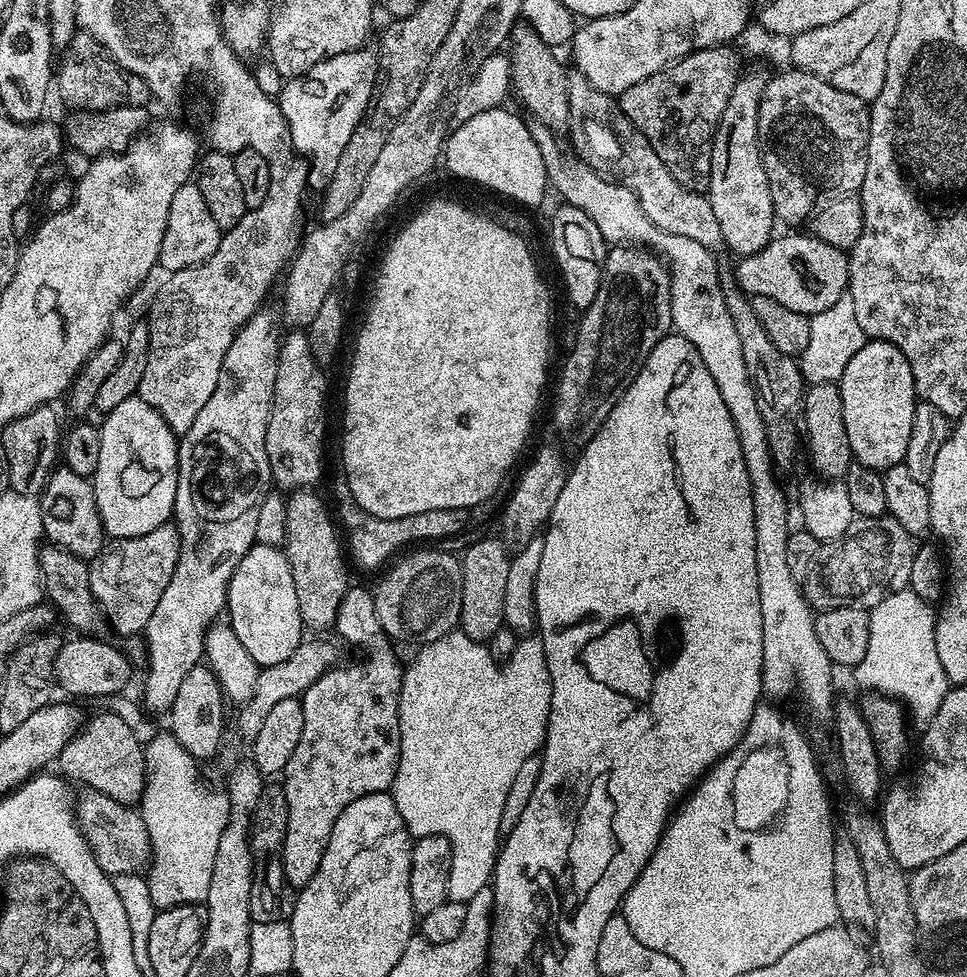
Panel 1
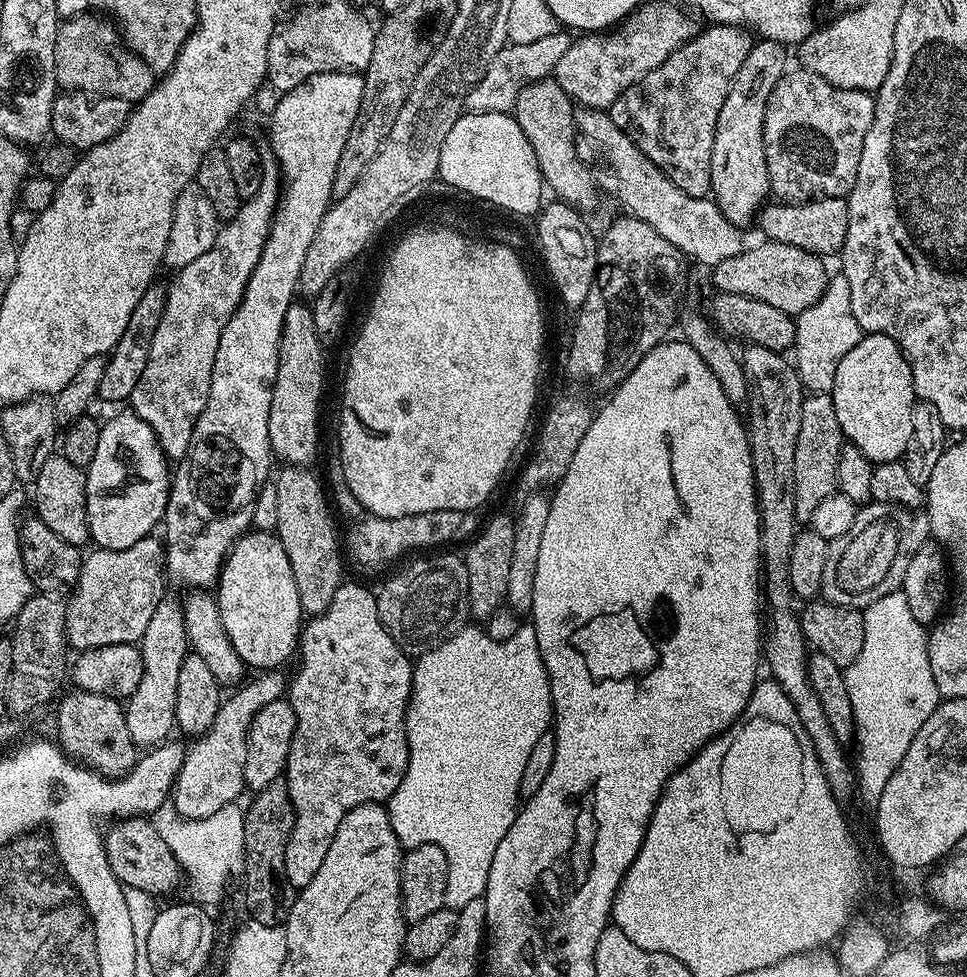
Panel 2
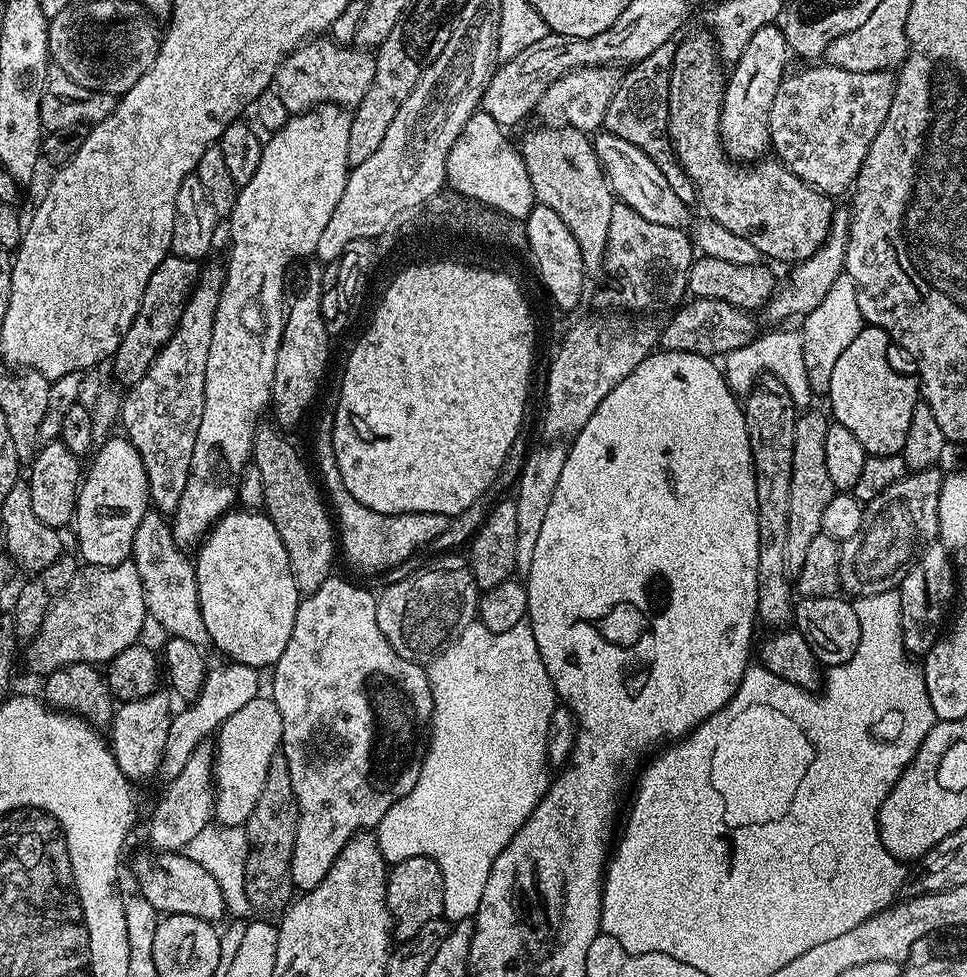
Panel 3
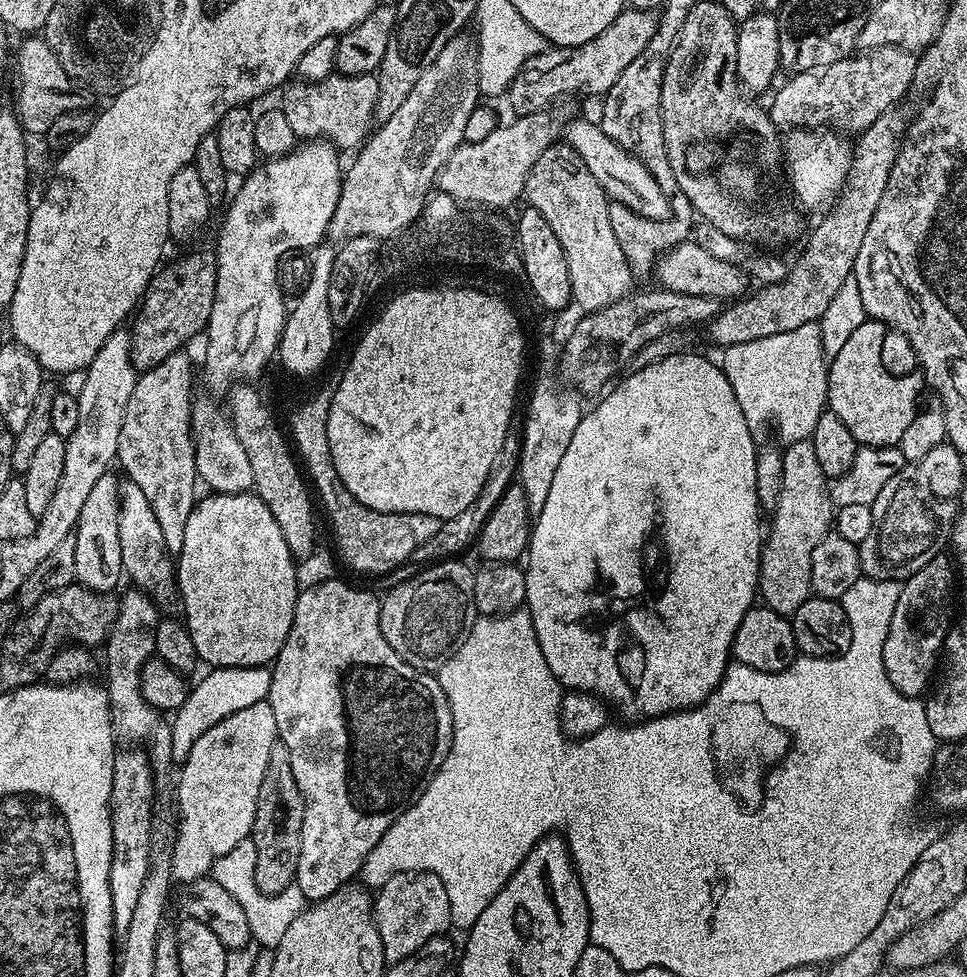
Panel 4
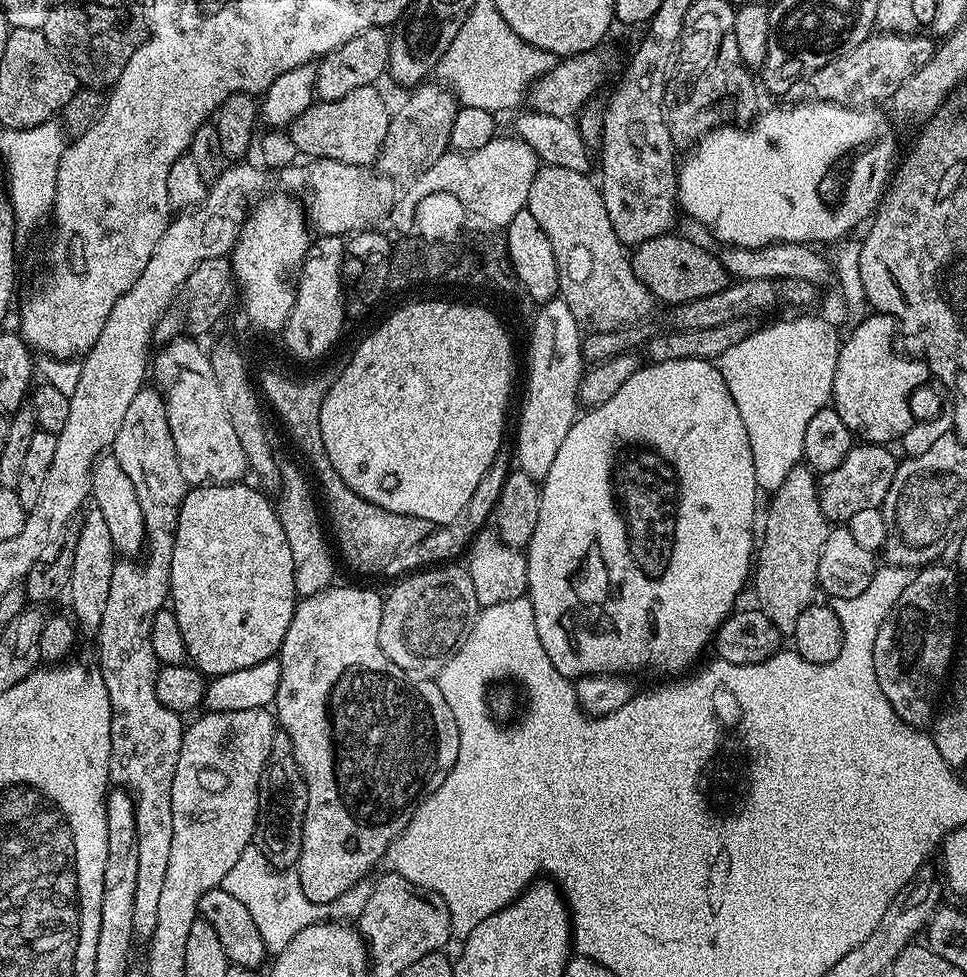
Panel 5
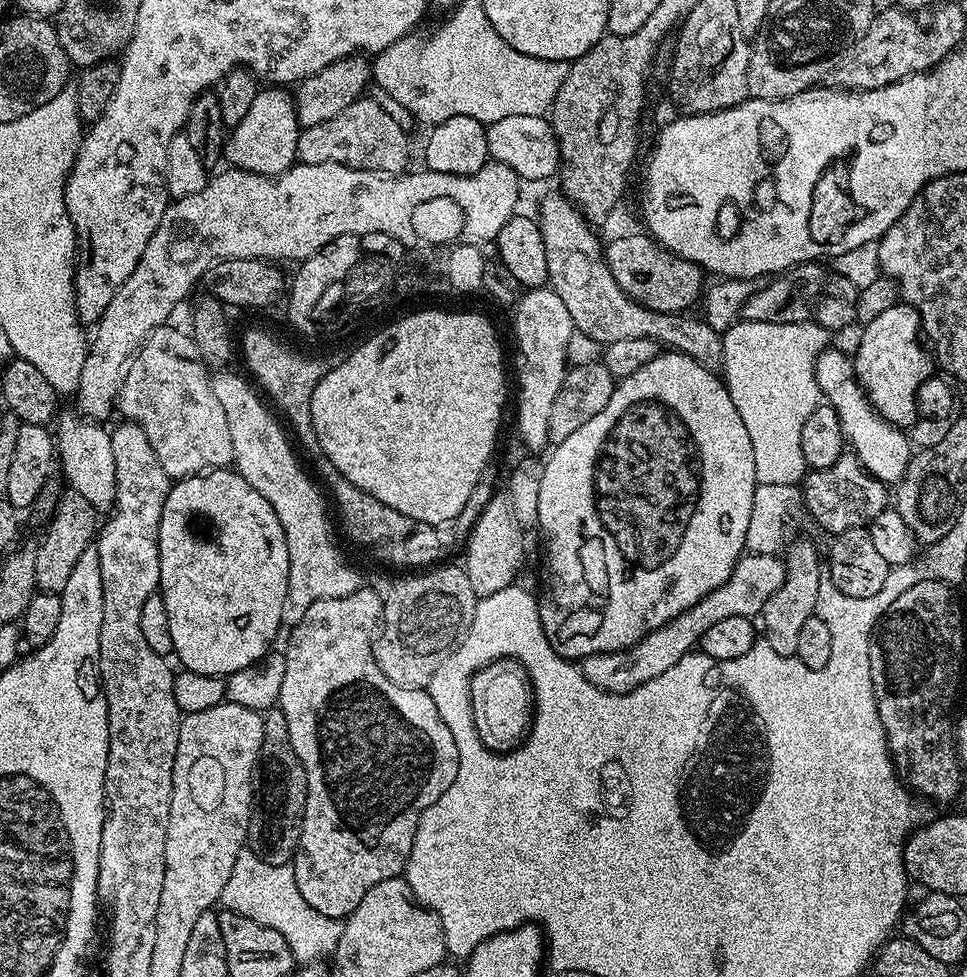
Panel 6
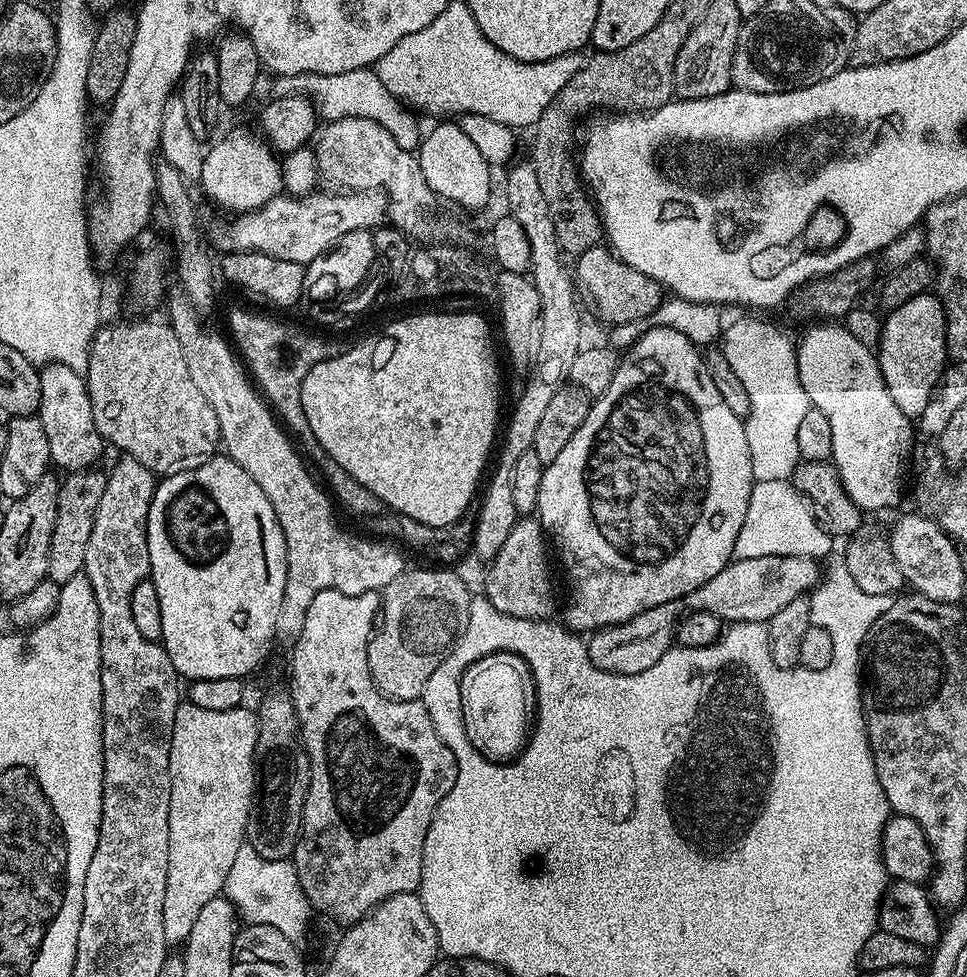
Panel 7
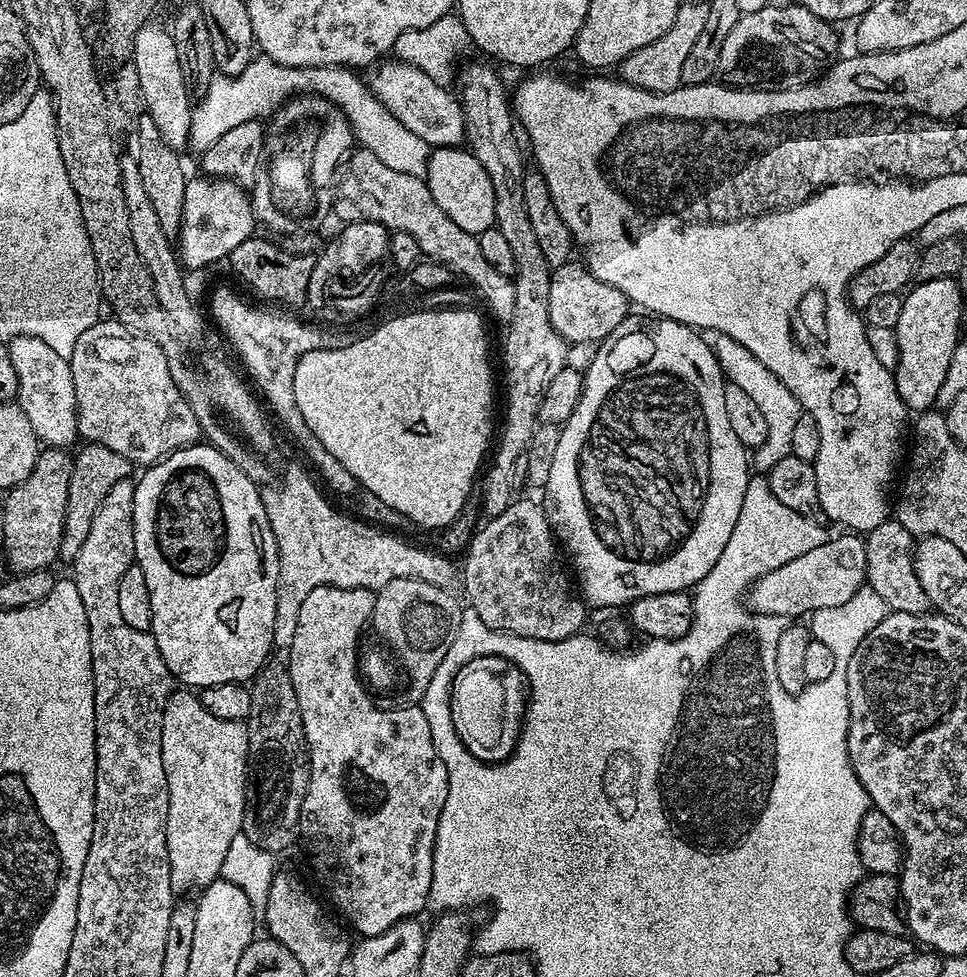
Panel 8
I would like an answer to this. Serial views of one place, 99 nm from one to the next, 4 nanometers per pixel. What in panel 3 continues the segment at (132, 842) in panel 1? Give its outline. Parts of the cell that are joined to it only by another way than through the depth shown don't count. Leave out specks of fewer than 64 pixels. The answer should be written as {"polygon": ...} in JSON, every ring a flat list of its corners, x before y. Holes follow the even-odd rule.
{"polygon":[[140,852,132,860,132,872,140,883,139,895,154,908,157,914,190,914,209,922,220,922,226,916,222,890,218,890,218,880,207,870,202,870,186,854,180,852,160,852,160,864,152,856]]}

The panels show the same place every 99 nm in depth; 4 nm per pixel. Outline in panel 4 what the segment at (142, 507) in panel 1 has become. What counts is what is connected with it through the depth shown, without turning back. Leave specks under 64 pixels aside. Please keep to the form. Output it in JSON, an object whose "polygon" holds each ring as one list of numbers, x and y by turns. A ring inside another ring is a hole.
{"polygon":[[109,470,105,476,98,478,94,490,86,497,82,514,74,529,74,566,76,580,85,588,94,592,111,593,112,587,122,580,122,542,118,540,118,520,120,518,120,485,115,471]]}

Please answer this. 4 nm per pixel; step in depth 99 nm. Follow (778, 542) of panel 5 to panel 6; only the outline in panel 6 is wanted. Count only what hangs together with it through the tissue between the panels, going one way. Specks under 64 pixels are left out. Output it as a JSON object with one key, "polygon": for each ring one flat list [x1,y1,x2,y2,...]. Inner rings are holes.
{"polygon":[[793,539,783,553,784,584,766,602,762,613,762,636,774,650,774,654,795,656,798,650,798,633,806,618,813,616,818,602,818,586,822,579,822,556,808,540]]}

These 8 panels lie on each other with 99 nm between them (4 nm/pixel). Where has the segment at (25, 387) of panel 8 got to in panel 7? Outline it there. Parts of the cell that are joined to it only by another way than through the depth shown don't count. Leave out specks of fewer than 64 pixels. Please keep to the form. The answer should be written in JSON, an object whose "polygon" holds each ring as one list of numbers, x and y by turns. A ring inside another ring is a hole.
{"polygon":[[46,364,39,369,40,406,38,415,42,430,46,430,46,442,50,442,52,464,63,470,83,470,93,467,96,459,106,449,106,441,94,426,94,410,90,410,90,398,85,377,70,370,70,366]]}

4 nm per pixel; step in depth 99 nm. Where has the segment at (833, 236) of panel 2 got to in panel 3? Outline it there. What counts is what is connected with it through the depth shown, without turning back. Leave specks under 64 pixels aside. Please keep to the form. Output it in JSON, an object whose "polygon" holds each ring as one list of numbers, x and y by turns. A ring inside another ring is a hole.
{"polygon":[[702,122,676,126,671,138,679,167,684,167,683,175,692,180,695,199,708,211,705,212,707,219,752,243,765,259,800,263,816,253,828,237,833,201,802,182,779,160,764,158,755,166,734,166,724,155,724,148,712,148,707,143,692,144,692,140,706,140,706,128,702,136]]}

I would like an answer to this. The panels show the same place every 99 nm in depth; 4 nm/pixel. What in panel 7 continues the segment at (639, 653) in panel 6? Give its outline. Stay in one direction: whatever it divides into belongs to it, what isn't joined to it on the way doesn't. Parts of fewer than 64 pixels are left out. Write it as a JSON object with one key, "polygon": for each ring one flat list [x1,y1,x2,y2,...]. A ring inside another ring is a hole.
{"polygon":[[808,554,733,559,717,576,710,578,710,582,698,586,698,590,683,600,671,600,657,608,639,612,624,624,596,629,586,640,590,662,594,662,598,670,606,670,610,674,642,674,642,670,650,670,650,666,654,666,654,662,673,647,676,625,686,609,709,612,722,622,763,624,772,620,778,610,790,606,794,598,811,593,821,576,821,565,819,568]]}

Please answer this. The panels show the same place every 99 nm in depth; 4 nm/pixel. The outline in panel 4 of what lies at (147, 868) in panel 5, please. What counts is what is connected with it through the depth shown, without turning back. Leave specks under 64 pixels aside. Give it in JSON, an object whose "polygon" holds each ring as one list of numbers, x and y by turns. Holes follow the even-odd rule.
{"polygon":[[181,350,170,354,158,366,141,371,136,377,134,394,130,394,130,402,126,406,126,418,122,418,122,434,118,438,116,460,124,467,129,481,146,494,150,506,154,506,154,514,158,518,158,526,162,526,162,534,166,538,169,552,179,554,182,550,182,538,186,538,186,518,190,518,196,507,198,493,198,449,192,434,192,360,187,351],[131,591,124,597,119,597,116,620,103,649,104,660,108,663,106,691,108,702,112,705,112,730,115,739,120,742,125,740,128,743,125,745,145,746,153,769,160,773,174,764,171,756,171,723,166,719,165,713,151,708,146,702,142,690,142,674,146,662,153,659,156,651,156,628,160,624,162,613,156,609,157,601,147,592]]}

